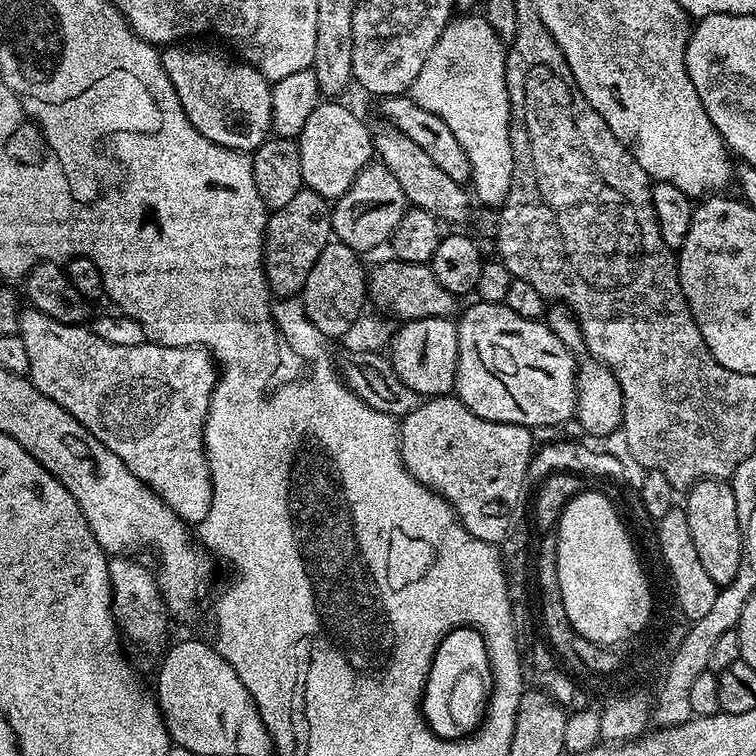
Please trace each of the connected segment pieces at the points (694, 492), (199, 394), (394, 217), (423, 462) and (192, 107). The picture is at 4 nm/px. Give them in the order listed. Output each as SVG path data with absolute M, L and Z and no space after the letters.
M700 480L691 485L687 492L688 501L682 504L682 510L686 514L690 538L694 538L694 550L698 550L698 559L702 562L702 567L706 569L706 574L710 574L710 578L714 578L718 586L734 582L734 574L738 574L738 566L744 562L744 547L738 522L738 506L734 506L734 490L731 483L722 480Z
M35 310L21 311L18 335L22 338L22 342L26 346L26 354L30 358L30 370L27 377L34 387L42 394L46 394L46 398L58 402L58 406L62 406L68 411L79 424L86 426L86 430L90 430L90 434L94 434L94 438L98 438L98 442L102 442L102 446L106 446L106 450L118 454L118 458L122 458L122 462L130 470L130 474L134 474L134 478L138 478L150 490L154 490L154 494L158 494L158 498L162 498L162 502L166 502L166 506L170 506L170 510L174 510L174 514L179 520L183 520L189 526L199 526L212 509L212 479L208 469L208 456L204 452L204 423L208 417L212 391L215 390L218 379L218 365L212 359L211 352L206 348L171 348L151 342L145 342L138 346L114 346L114 342L106 342L95 336L91 327L63 324Z
M382 163L367 164L358 178L354 178L350 190L332 204L333 237L361 254L372 252L383 244L385 247L409 207L408 199L402 194L402 186L398 186L398 178L394 178L394 174L390 174Z
M455 395L433 396L420 403L398 424L400 430L400 457L404 459L406 470L418 483L444 497L460 517L464 529L482 542L499 545L518 520L516 511L524 496L524 479L532 464L534 441L532 429L521 424L503 424L478 418Z
M169 45L161 51L163 68L182 102L186 118L190 118L194 130L198 130L202 138L210 138L210 142L218 146L249 154L255 152L269 139L272 132L272 84L257 68L250 67L239 58L223 56L220 52L199 52L188 46L190 45Z

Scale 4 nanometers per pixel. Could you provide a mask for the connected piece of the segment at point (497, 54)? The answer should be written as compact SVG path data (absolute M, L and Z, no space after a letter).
M460 14L449 20L438 42L434 42L434 50L426 54L426 62L418 78L414 78L410 95L422 110L430 110L430 114L438 114L450 130L454 130L454 138L458 138L462 150L466 150L466 158L470 158L472 167L471 187L474 196L484 204L503 205L510 194L514 158L510 146L508 123L510 122L510 101L508 100L508 83L506 82L506 66L504 58L506 44L494 34L490 22L482 14Z

